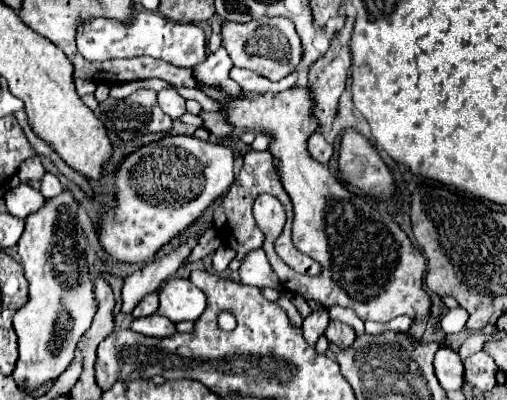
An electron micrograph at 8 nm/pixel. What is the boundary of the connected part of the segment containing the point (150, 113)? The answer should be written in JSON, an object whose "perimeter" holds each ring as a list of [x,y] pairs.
{"perimeter":[[[140,89],[126,99],[112,99],[100,103],[100,121],[108,133],[122,141],[134,141],[142,135],[168,133],[172,119],[156,105],[156,93]]]}

